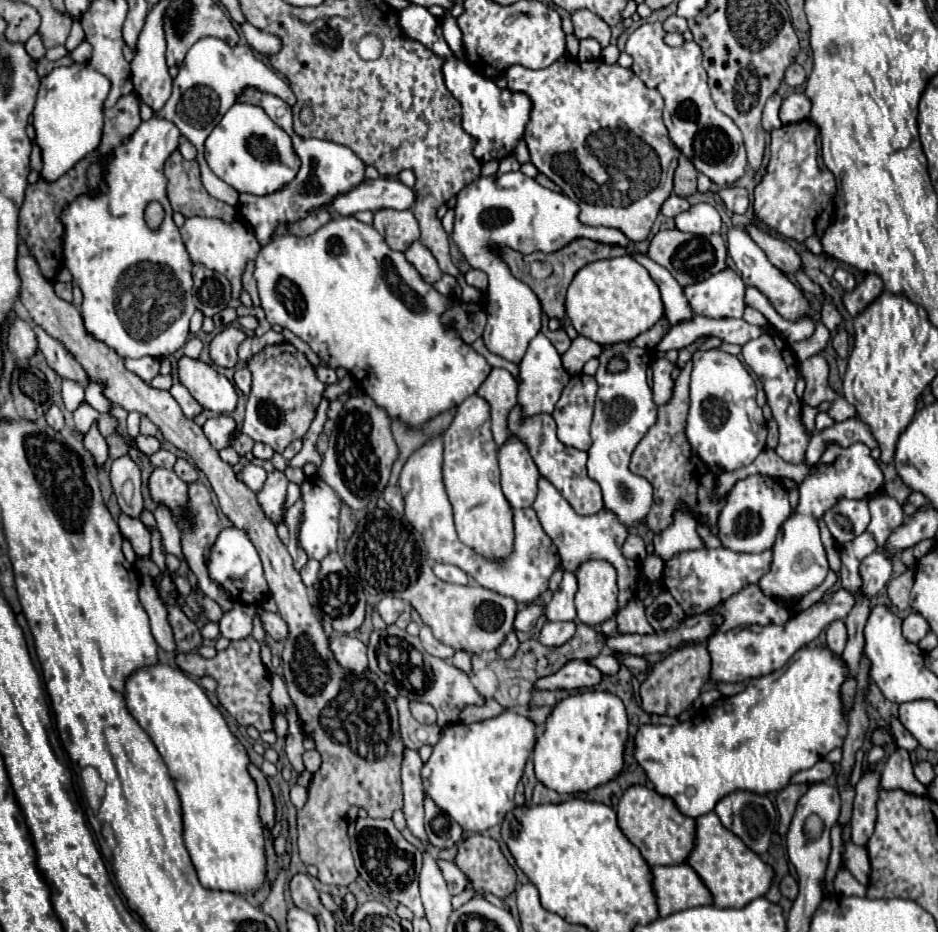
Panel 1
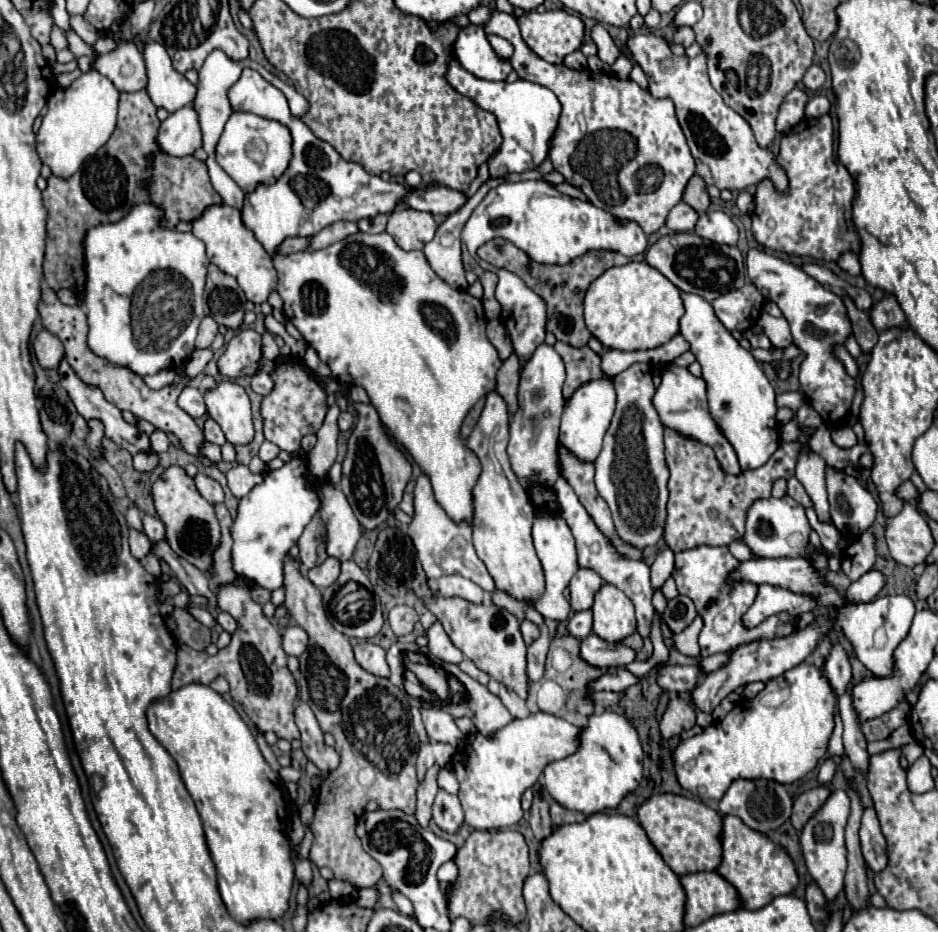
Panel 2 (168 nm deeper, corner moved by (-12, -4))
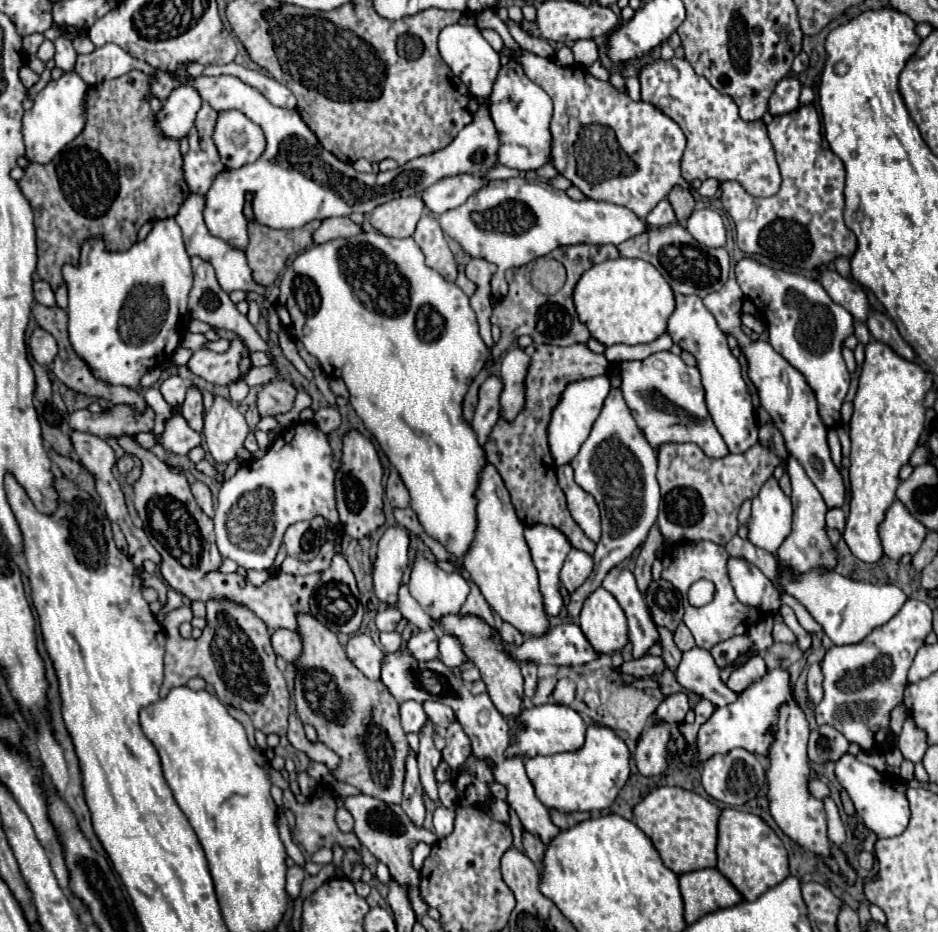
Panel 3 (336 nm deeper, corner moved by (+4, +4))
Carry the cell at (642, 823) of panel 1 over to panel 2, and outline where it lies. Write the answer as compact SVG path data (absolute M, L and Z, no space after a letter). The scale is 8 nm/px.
M660 793L652 795L638 809L638 821L644 827L652 845L658 849L662 859L678 877L718 869L722 861L722 841L720 841L722 815L712 807L684 795Z

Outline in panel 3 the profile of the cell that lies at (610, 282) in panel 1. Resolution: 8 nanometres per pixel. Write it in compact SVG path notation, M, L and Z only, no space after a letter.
M608 259L604 263L598 263L590 267L580 281L574 287L574 307L580 317L580 321L588 327L590 335L598 339L602 345L610 347L616 343L624 345L638 345L638 343L650 343L656 337L660 337L666 331L668 317L674 311L674 293L668 285L668 281L652 267L652 263L646 263L644 259Z

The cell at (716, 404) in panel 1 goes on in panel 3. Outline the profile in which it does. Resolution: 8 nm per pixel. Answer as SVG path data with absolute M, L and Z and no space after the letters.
M676 295L676 309L668 319L668 335L676 345L694 355L696 367L704 383L708 411L724 443L728 445L728 451L730 453L748 451L752 445L758 443L758 423L754 417L752 397L742 377L742 367L728 347L726 333L718 327L714 315L704 307L698 295Z

